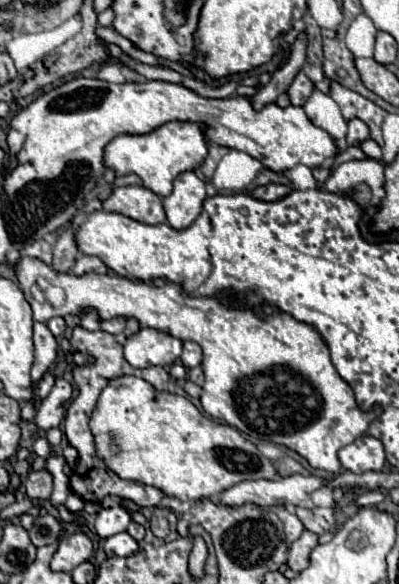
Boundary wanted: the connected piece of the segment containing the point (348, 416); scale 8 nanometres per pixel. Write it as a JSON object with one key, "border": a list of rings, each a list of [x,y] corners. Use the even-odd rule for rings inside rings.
{"border":[[[22,258],[16,266],[18,282],[22,286],[22,292],[26,300],[32,306],[34,320],[36,322],[48,322],[52,316],[66,316],[66,314],[80,314],[84,308],[98,310],[102,320],[124,316],[134,316],[140,326],[158,328],[164,332],[170,332],[172,336],[178,336],[180,340],[194,340],[204,350],[202,368],[206,374],[206,382],[202,386],[204,394],[200,396],[200,402],[204,410],[218,420],[224,420],[238,432],[252,436],[256,440],[268,440],[282,444],[294,452],[298,452],[302,458],[310,462],[312,468],[322,468],[334,476],[342,474],[342,464],[338,460],[338,450],[346,444],[354,442],[358,436],[362,436],[368,430],[368,424],[382,414],[380,406],[374,406],[372,410],[364,412],[356,406],[354,390],[352,386],[340,378],[336,372],[330,350],[324,342],[324,338],[318,334],[318,330],[310,324],[298,322],[294,316],[276,310],[274,306],[262,306],[258,314],[250,306],[236,308],[228,304],[228,300],[222,300],[218,296],[186,296],[180,284],[164,284],[162,288],[138,280],[128,280],[122,276],[100,276],[100,274],[86,274],[82,278],[72,274],[58,274],[44,262],[36,258]],[[52,288],[60,288],[64,294],[64,300],[54,306],[50,300]]]}

